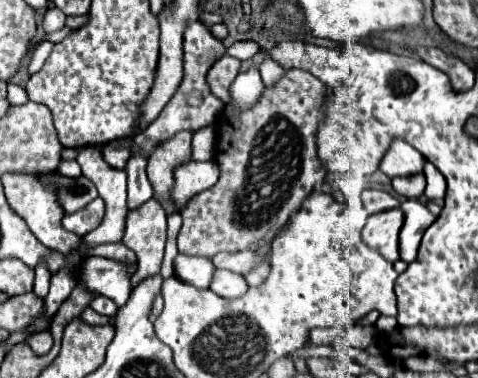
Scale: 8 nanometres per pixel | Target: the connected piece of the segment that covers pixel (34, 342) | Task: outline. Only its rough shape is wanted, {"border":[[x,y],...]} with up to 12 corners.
{"border":[[37,332],[27,342],[37,354],[53,346],[51,332]]}

